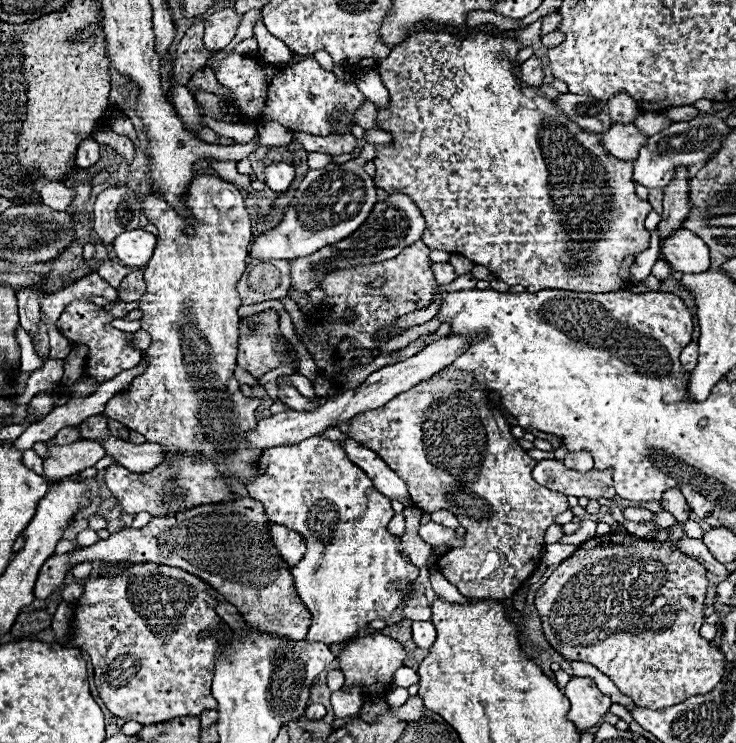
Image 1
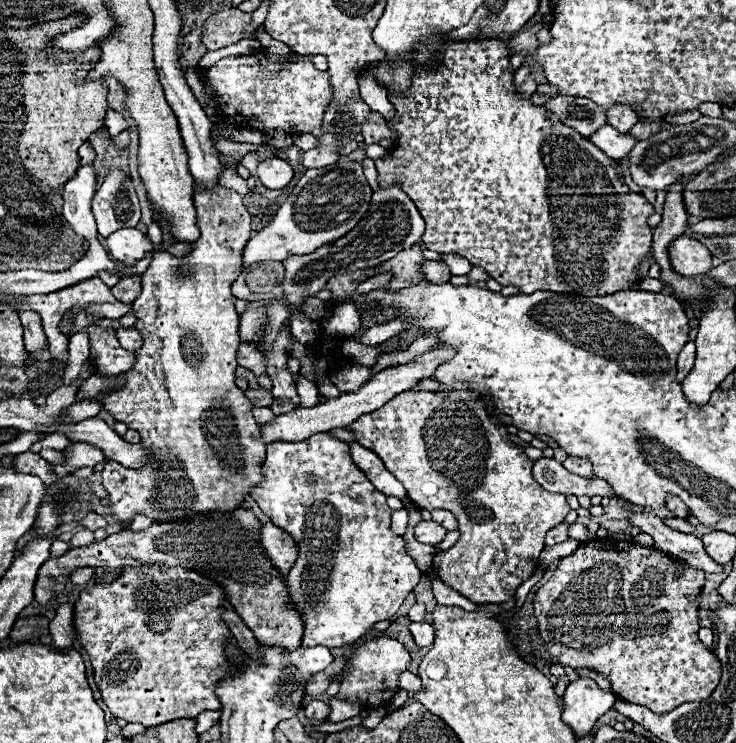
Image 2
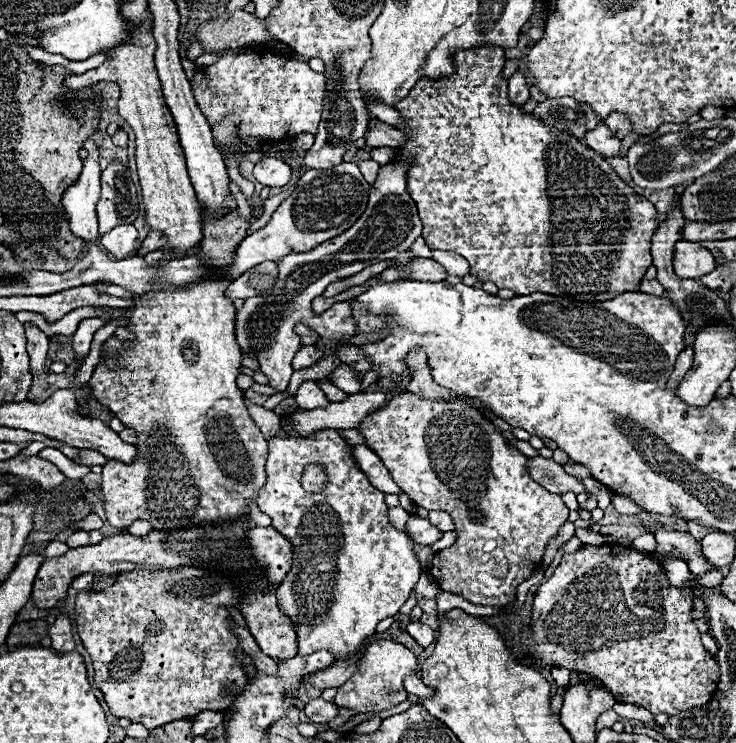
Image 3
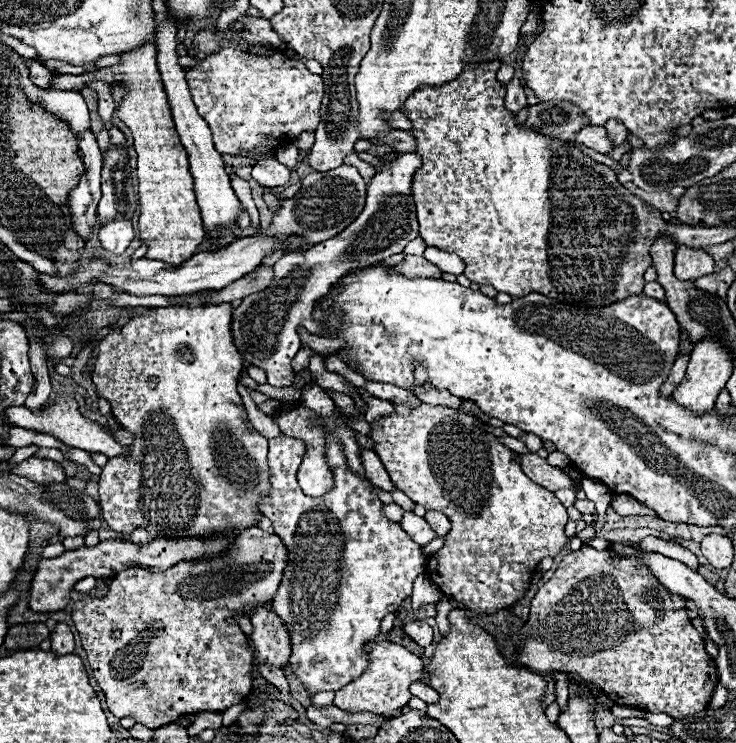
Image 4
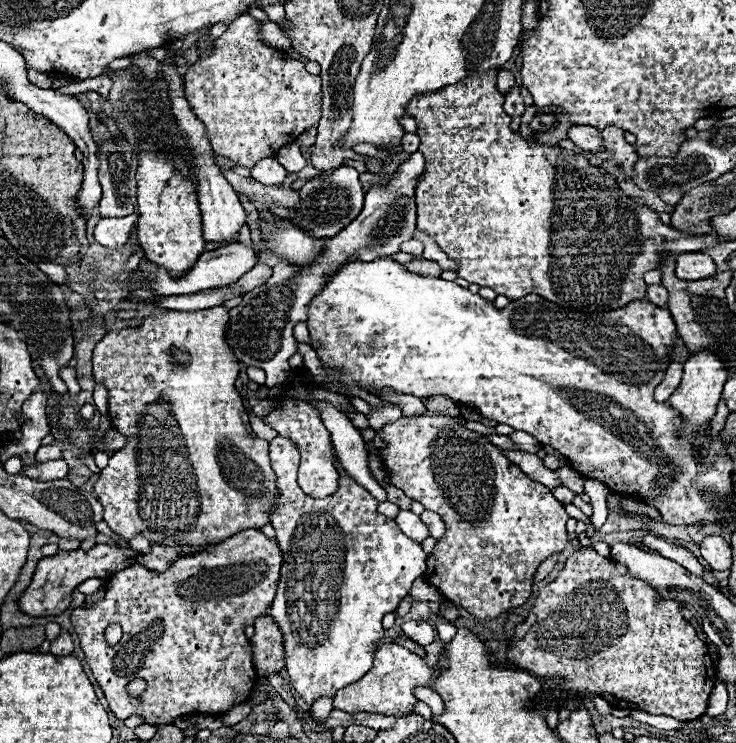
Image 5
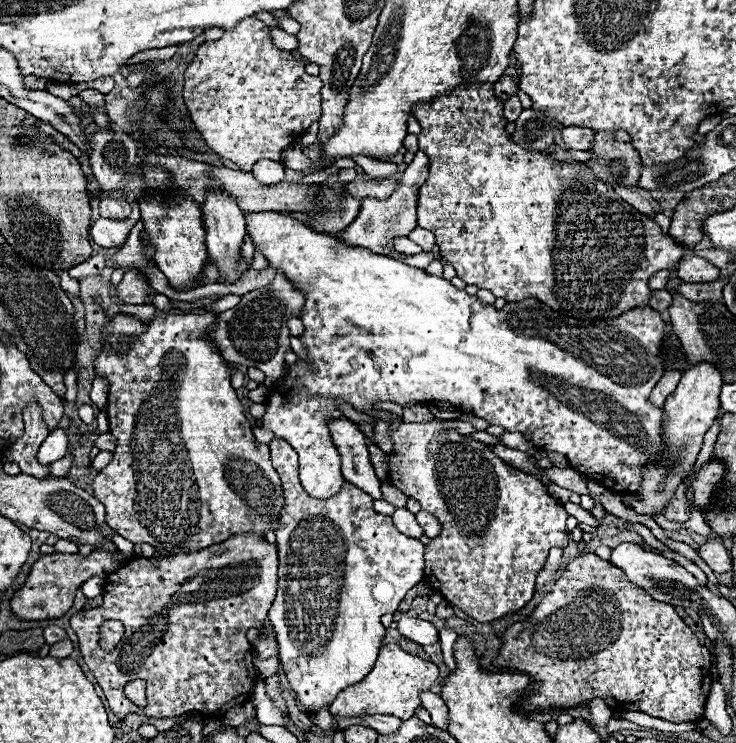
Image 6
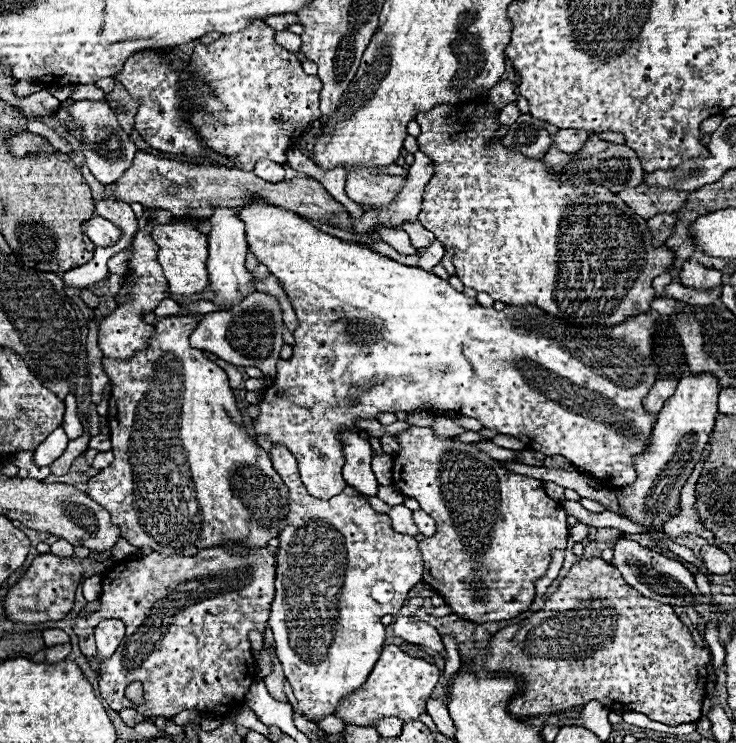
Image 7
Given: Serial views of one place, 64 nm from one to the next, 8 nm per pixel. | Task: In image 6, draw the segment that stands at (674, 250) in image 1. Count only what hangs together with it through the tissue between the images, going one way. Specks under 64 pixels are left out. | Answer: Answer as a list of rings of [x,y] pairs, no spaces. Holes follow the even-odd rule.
[[[686,256],[678,262],[676,274],[684,282],[702,282],[702,280],[718,280],[720,270],[702,256]]]

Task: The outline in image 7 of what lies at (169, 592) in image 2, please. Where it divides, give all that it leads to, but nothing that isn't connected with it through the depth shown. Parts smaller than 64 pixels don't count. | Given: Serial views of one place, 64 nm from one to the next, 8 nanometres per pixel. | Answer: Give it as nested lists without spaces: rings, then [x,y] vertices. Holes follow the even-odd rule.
[[[226,542],[206,548],[198,556],[162,556],[152,552],[144,558],[128,560],[124,566],[108,570],[102,578],[102,608],[86,618],[74,618],[72,628],[80,640],[82,654],[92,660],[98,656],[94,644],[94,628],[108,618],[122,620],[126,624],[124,642],[118,650],[100,662],[100,694],[114,712],[134,708],[136,704],[124,696],[124,688],[130,682],[144,684],[144,704],[136,706],[136,712],[150,718],[172,718],[184,710],[198,710],[214,716],[226,716],[238,708],[246,692],[256,680],[256,666],[250,652],[248,632],[266,630],[268,612],[274,600],[276,580],[276,554],[270,548],[248,548],[240,542]]]

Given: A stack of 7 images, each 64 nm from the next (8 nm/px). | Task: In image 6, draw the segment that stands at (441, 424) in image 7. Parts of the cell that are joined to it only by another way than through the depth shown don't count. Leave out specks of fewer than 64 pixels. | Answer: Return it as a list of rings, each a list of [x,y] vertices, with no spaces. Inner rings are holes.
[[[450,420],[450,422],[444,422],[444,426],[448,428],[448,430],[456,430],[456,432],[460,432],[460,434],[474,434],[474,432],[478,432],[470,422],[460,422],[460,420]]]

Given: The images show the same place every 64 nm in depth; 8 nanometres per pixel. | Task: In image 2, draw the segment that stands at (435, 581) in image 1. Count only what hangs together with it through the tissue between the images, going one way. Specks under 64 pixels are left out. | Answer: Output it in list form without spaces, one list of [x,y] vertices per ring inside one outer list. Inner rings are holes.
[[[438,576],[432,578],[432,592],[434,592],[436,600],[444,606],[460,606],[460,608],[466,608],[466,610],[474,610],[474,602],[470,602],[460,592],[456,592],[448,584],[444,584]]]

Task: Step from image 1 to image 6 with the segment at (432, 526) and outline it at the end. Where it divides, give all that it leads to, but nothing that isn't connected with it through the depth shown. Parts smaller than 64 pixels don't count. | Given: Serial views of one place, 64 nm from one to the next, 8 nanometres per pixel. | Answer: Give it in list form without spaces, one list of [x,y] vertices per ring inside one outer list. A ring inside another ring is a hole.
[[[398,508],[398,510],[392,514],[392,518],[394,518],[396,528],[398,528],[402,534],[406,534],[406,536],[410,536],[410,538],[420,538],[420,536],[424,536],[424,528],[416,522],[416,516],[414,516],[412,512],[408,512],[406,508]]]

